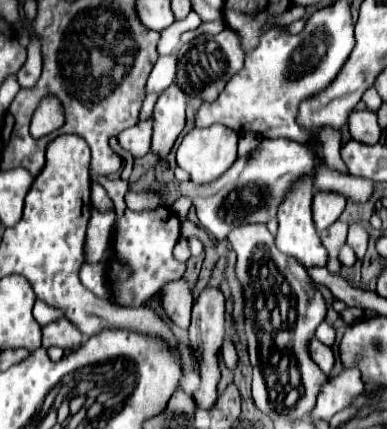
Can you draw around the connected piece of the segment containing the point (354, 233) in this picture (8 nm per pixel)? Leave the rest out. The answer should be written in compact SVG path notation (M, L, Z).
M357 224L349 226L349 238L347 238L347 244L355 250L357 260L363 260L365 250L367 250L367 232L365 232L361 226L357 226Z

